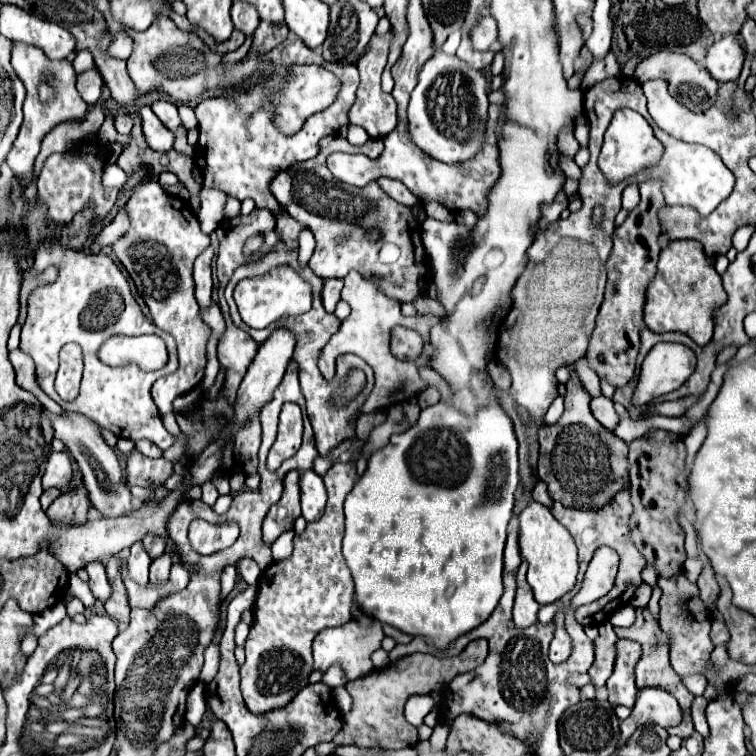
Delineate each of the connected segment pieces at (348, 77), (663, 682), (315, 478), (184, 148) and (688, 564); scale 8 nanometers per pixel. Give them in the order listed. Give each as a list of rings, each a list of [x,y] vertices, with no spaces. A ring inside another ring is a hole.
[[[297,40],[294,44],[285,47],[282,55],[286,55],[285,62],[276,64],[269,60],[267,68],[275,69],[266,83],[260,85],[250,85],[248,89],[238,89],[234,95],[230,97],[212,97],[212,99],[204,99],[196,105],[194,113],[198,117],[198,129],[200,129],[200,141],[204,141],[204,157],[202,157],[202,175],[204,175],[204,187],[214,187],[224,191],[230,197],[236,197],[238,201],[244,201],[246,197],[254,199],[257,208],[266,207],[274,213],[276,217],[276,225],[278,225],[278,235],[284,241],[284,245],[288,249],[298,249],[298,237],[300,231],[304,231],[306,227],[292,219],[274,199],[274,195],[268,191],[270,179],[274,179],[274,175],[278,171],[288,169],[292,163],[296,161],[306,161],[312,159],[318,153],[318,141],[334,131],[338,131],[342,125],[348,125],[348,109],[354,103],[354,93],[358,87],[358,69],[356,65],[338,65],[338,63],[328,63],[324,61],[324,57],[320,53],[314,53],[313,50],[306,47],[301,41]],[[292,54],[299,54],[299,64],[310,65],[316,64],[325,67],[328,71],[332,71],[340,81],[342,81],[342,89],[340,95],[336,97],[336,101],[320,111],[314,113],[304,127],[292,135],[286,137],[282,133],[278,133],[278,129],[272,123],[271,114],[272,107],[270,105],[270,95],[280,89],[286,81],[286,77],[290,75],[290,67],[293,65]]]
[[[638,609],[636,613],[638,613],[638,617],[636,617],[636,623],[632,627],[626,627],[626,629],[614,627],[614,633],[618,637],[632,639],[632,641],[638,641],[642,645],[642,659],[636,665],[636,685],[656,685],[656,687],[672,693],[678,699],[678,703],[680,703],[680,707],[684,711],[684,719],[682,719],[682,723],[678,727],[670,727],[668,733],[678,735],[678,737],[690,737],[692,731],[694,731],[692,717],[690,717],[690,705],[694,701],[694,695],[682,685],[676,671],[672,671],[672,665],[670,665],[670,659],[668,659],[668,635],[658,627],[658,621],[650,615],[648,609]]]
[[[312,469],[302,473],[300,479],[302,489],[302,517],[310,523],[320,519],[326,507],[326,487],[320,475],[316,475]]]
[[[180,125],[180,127],[177,129],[175,135],[176,139],[174,141],[173,148],[178,152],[186,154],[190,157],[194,157],[195,147],[188,144],[187,135],[184,133],[184,128],[182,128],[182,125]]]
[[[700,549],[698,558],[687,558],[684,562],[684,571],[687,578],[696,583],[704,565],[708,562],[708,558],[704,552]]]

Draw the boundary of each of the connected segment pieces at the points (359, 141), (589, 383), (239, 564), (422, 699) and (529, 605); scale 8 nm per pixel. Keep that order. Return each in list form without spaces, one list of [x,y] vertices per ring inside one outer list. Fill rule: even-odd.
[[[354,125],[348,127],[348,141],[350,141],[352,145],[364,145],[368,139],[370,139],[370,137],[368,137],[360,127],[354,127]]]
[[[580,359],[580,361],[576,361],[574,363],[574,367],[576,367],[576,371],[578,371],[578,375],[580,375],[580,381],[582,381],[582,385],[584,385],[584,389],[592,395],[592,397],[596,397],[596,395],[602,395],[602,391],[600,391],[600,381],[598,381],[598,375],[586,365],[586,361],[584,359]]]
[[[240,559],[240,561],[236,561],[236,569],[238,569],[238,573],[242,575],[242,579],[248,585],[256,585],[258,583],[258,577],[262,573],[252,559]]]
[[[414,695],[406,701],[406,721],[412,723],[414,727],[420,727],[424,723],[424,717],[434,709],[436,703],[428,695]]]
[[[522,561],[516,574],[516,601],[514,601],[514,623],[516,627],[528,627],[536,623],[536,613],[538,613],[538,603],[532,595],[532,589],[526,580],[528,563]]]

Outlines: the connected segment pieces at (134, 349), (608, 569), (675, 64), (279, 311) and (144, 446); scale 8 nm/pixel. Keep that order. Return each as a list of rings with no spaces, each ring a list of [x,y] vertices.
[[[112,335],[100,345],[98,359],[110,367],[126,367],[136,363],[142,371],[156,371],[166,365],[168,353],[164,341],[158,335]]]
[[[598,547],[584,575],[582,589],[572,599],[572,609],[584,603],[592,603],[594,599],[606,595],[614,587],[616,571],[618,571],[616,551],[612,551],[610,547]]]
[[[658,51],[650,57],[646,57],[634,71],[634,77],[644,83],[648,79],[664,79],[668,83],[668,91],[670,95],[682,103],[684,107],[688,107],[690,111],[702,113],[706,109],[712,107],[712,103],[716,101],[716,91],[718,91],[718,83],[716,79],[712,79],[712,75],[708,75],[708,71],[704,67],[700,67],[694,59],[690,59],[684,53],[670,53],[670,51]]]
[[[276,267],[268,275],[262,275],[260,279],[244,279],[234,289],[234,299],[238,305],[238,311],[242,315],[242,321],[248,327],[254,329],[266,329],[268,325],[276,323],[282,317],[296,317],[300,313],[306,313],[312,303],[312,291],[310,285],[290,267]]]
[[[140,441],[140,443],[136,443],[136,447],[138,447],[146,457],[150,457],[150,459],[162,457],[162,451],[160,451],[154,443],[150,443],[150,441]]]

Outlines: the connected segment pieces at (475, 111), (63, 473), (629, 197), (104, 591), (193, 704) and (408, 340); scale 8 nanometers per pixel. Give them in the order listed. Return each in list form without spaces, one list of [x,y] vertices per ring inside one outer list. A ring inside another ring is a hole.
[[[436,51],[422,67],[420,81],[408,105],[408,133],[416,147],[444,163],[472,159],[484,139],[488,117],[488,83],[484,75],[456,55]]]
[[[66,451],[62,453],[50,453],[48,461],[46,461],[46,471],[42,475],[42,487],[44,491],[48,489],[68,489],[72,481],[72,461],[70,461],[70,455]]]
[[[632,183],[632,185],[628,185],[628,187],[624,189],[622,207],[624,207],[626,211],[632,211],[632,209],[638,207],[638,203],[640,203],[640,193],[638,193],[638,187]]]
[[[88,563],[84,569],[86,569],[88,575],[90,575],[90,581],[88,581],[88,583],[90,583],[92,595],[94,595],[98,601],[106,603],[106,599],[108,599],[108,595],[110,595],[110,583],[108,583],[108,577],[106,577],[104,563]]]
[[[196,683],[194,689],[192,689],[190,695],[188,695],[188,701],[186,701],[186,721],[192,723],[192,727],[198,729],[200,723],[202,723],[204,711],[206,711],[204,685],[202,685],[202,683]]]
[[[396,327],[392,331],[392,341],[390,341],[392,353],[396,359],[416,359],[422,353],[424,341],[416,331],[410,331],[406,327]]]

